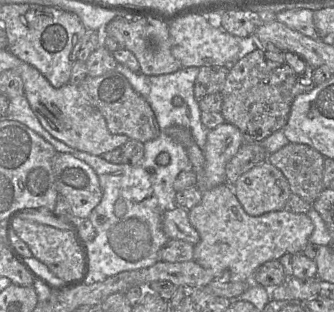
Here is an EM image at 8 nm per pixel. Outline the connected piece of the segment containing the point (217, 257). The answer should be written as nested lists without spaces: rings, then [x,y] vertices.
[[[226,183],[203,192],[200,203],[188,211],[188,216],[191,225],[200,236],[200,241],[194,245],[193,260],[206,269],[214,280],[222,282],[252,281],[256,269],[265,262],[279,260],[285,254],[303,252],[314,231],[314,224],[307,214],[292,213],[286,209],[260,216],[247,214],[234,193],[233,187]]]

